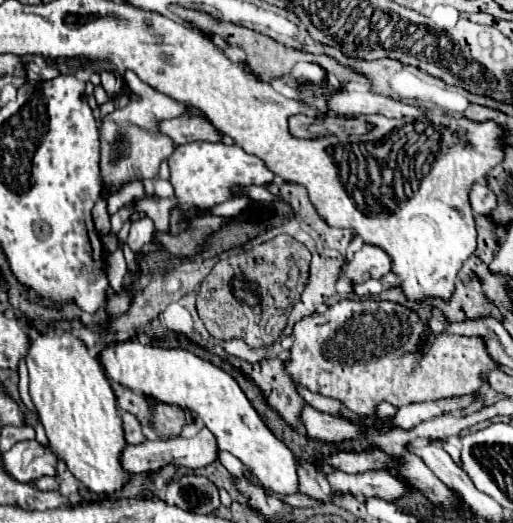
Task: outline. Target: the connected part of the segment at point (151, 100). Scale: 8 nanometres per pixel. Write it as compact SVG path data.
M124 71L124 79L132 91L140 95L140 101L130 101L124 109L116 109L110 113L100 125L100 141L102 141L102 159L100 159L100 173L104 177L104 189L114 191L124 181L130 179L152 179L158 173L160 161L170 157L174 143L170 137L164 137L158 131L158 121L168 117L178 117L184 113L186 105L174 101L172 97L152 89L144 81L136 77L132 71Z

